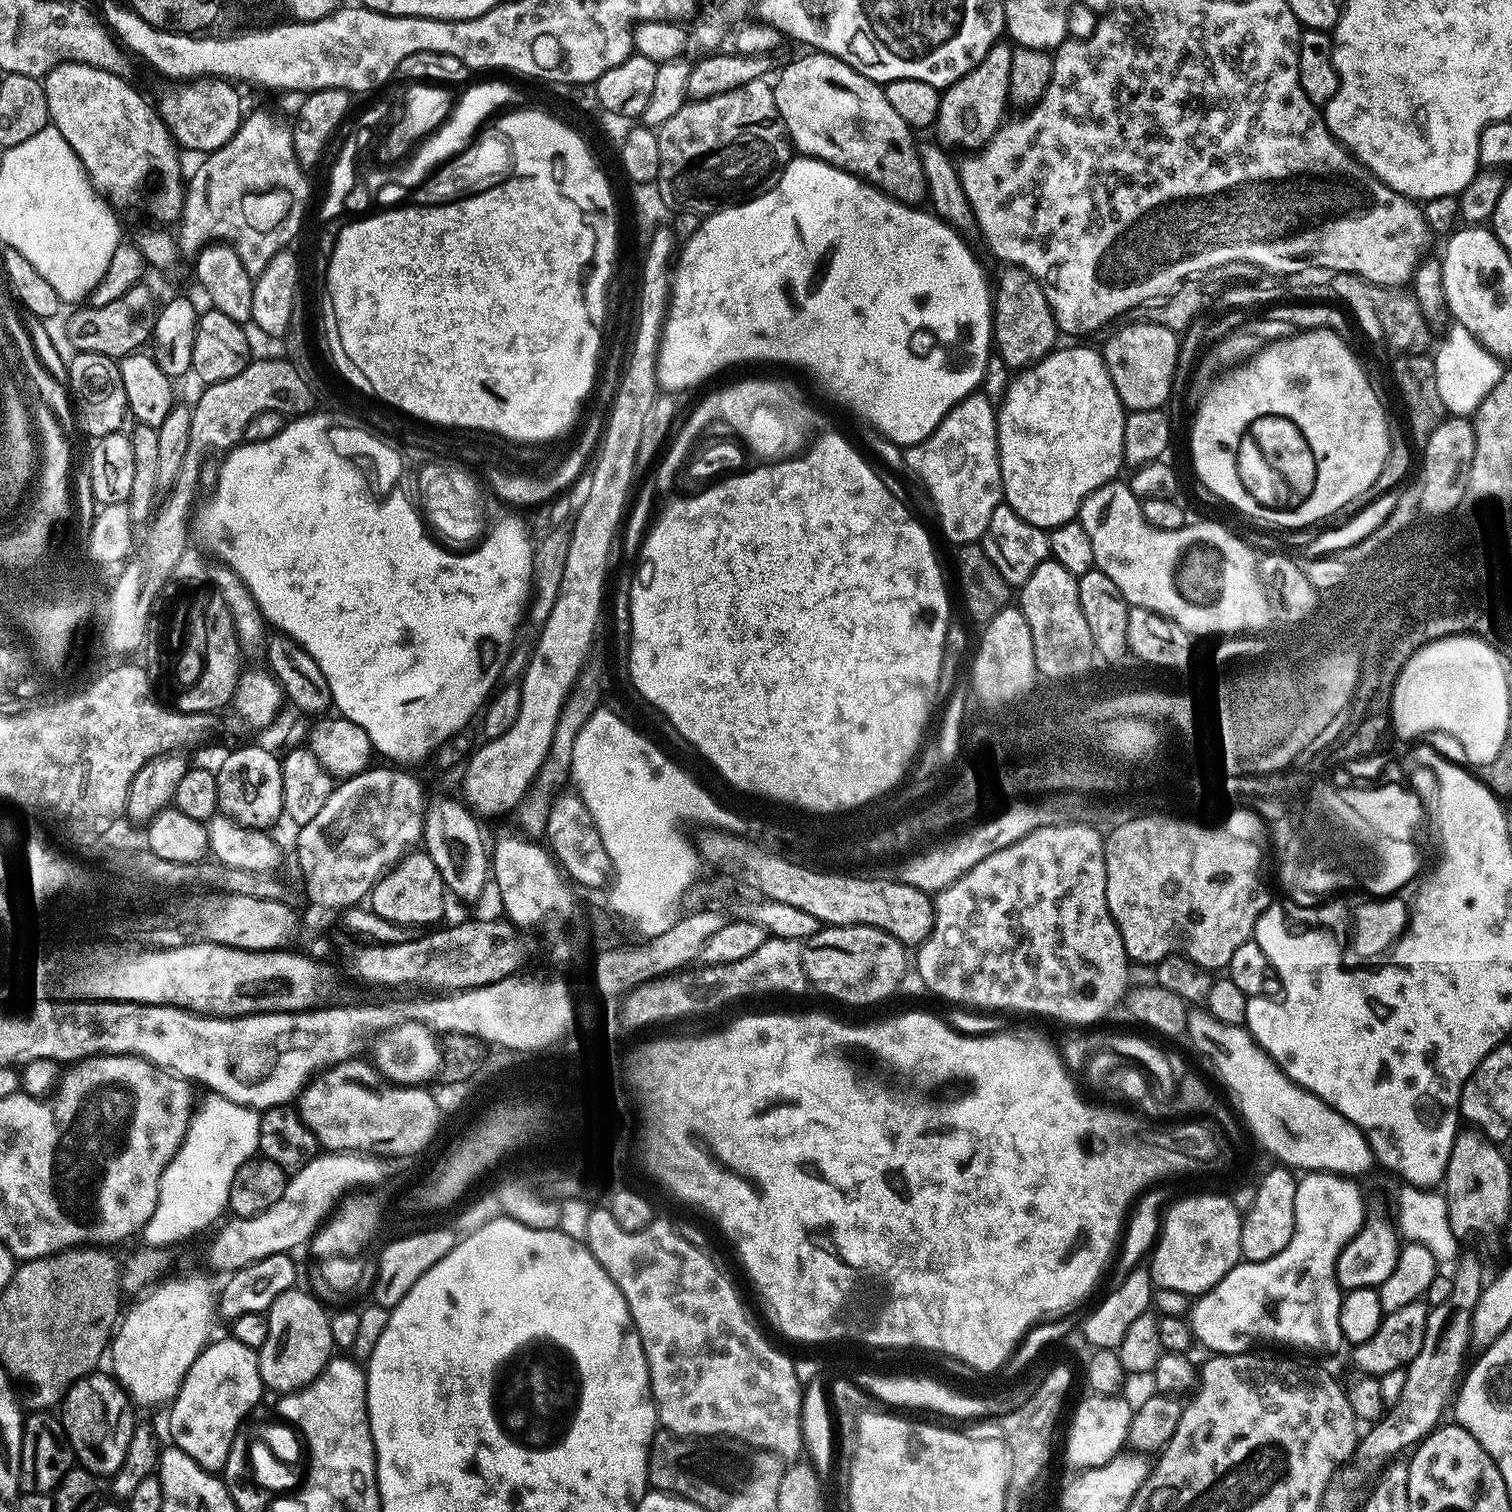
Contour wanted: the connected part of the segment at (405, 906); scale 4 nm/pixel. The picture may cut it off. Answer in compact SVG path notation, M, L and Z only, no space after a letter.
M412 850L395 866L384 872L371 888L370 908L392 923L420 923L432 926L444 912L446 889L438 874L438 866L423 850Z

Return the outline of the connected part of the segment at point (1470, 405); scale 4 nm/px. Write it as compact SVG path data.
M1453 323L1444 334L1444 341L1434 351L1439 397L1445 403L1448 414L1468 418L1475 413L1482 398L1499 382L1501 361L1487 352L1470 334L1470 330L1458 323Z

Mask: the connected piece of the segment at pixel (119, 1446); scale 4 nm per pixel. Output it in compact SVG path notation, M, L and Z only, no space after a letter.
M97 1370L74 1384L64 1397L58 1415L70 1438L72 1453L76 1455L79 1467L93 1472L98 1478L111 1478L127 1457L138 1417L132 1409L132 1397L124 1391L119 1380L111 1374L103 1376L102 1372Z

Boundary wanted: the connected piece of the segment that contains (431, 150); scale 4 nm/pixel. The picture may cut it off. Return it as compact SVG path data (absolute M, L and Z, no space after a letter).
M488 80L485 84L476 84L473 88L466 89L461 96L458 96L455 103L453 103L452 110L447 117L448 128L439 128L428 136L427 139L423 141L424 152L420 152L420 156L414 152L411 153L416 158L416 164L405 163L400 169L395 169L395 171L391 173L391 180L386 182L374 195L375 203L380 206L403 205L406 200L406 192L403 192L400 188L405 188L405 190L417 188L418 185L421 184L430 173L435 172L445 160L451 160L457 150L468 147L477 133L479 133L497 113L507 109L509 105L511 105L508 103L510 103L515 96L515 90L512 89L510 85L503 84L500 80Z

